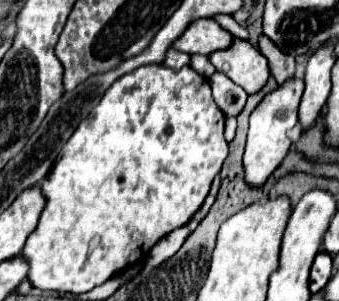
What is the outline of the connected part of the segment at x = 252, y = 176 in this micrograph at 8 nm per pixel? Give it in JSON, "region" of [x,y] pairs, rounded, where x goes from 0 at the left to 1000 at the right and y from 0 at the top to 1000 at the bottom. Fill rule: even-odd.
{"region":[[[879,259],[850,266],[838,286],[814,292],[808,306],[796,306],[743,372],[737,385],[737,432],[732,432],[732,472],[726,472],[726,498],[720,498],[720,598],[732,598],[737,625],[761,625],[773,618],[791,585],[832,545],[838,518],[855,498],[855,458],[850,439],[873,419],[879,405],[879,352],[885,352],[885,326],[891,326],[891,299],[897,299],[897,272]],[[820,372],[838,372],[838,392],[820,392]]]}

